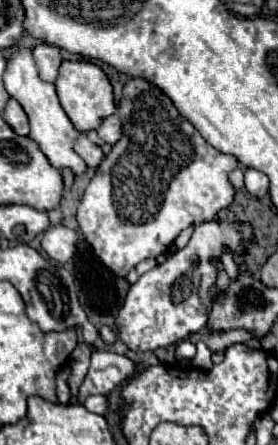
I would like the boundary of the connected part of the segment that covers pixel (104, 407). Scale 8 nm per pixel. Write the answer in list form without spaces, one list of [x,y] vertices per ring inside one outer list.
[[[92,395],[86,399],[84,407],[92,413],[98,413],[98,415],[106,415],[110,411],[110,401],[106,399],[106,395]]]

